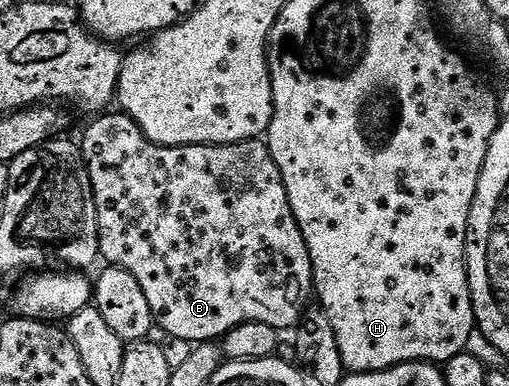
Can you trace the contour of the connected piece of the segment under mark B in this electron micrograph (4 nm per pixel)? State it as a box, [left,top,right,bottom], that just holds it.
[82,111,314,343]

